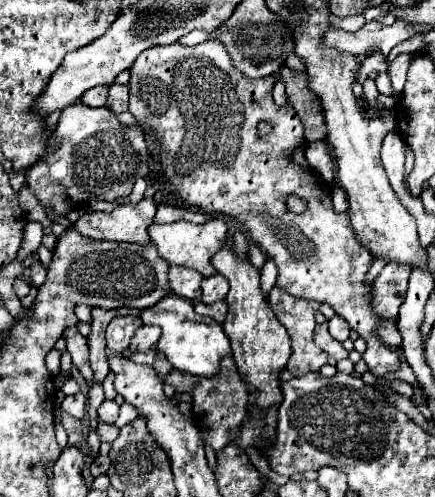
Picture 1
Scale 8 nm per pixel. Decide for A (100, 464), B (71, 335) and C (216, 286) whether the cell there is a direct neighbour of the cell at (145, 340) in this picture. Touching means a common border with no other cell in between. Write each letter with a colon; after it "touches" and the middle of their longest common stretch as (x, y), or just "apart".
A: apart
B: apart
C: apart

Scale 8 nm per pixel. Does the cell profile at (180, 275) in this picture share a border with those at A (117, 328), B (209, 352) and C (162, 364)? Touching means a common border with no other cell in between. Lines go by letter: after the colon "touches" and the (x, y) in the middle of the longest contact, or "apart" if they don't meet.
A: apart
B: touches (181, 297)
C: apart

